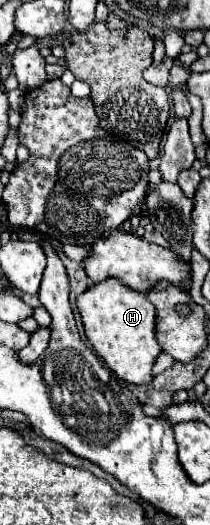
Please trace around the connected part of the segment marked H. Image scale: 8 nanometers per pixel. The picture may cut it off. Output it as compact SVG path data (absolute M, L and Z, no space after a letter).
M105 279L77 297L77 309L89 343L107 367L127 383L147 385L153 379L151 369L161 347L155 339L155 307L145 295L129 291L119 279Z

